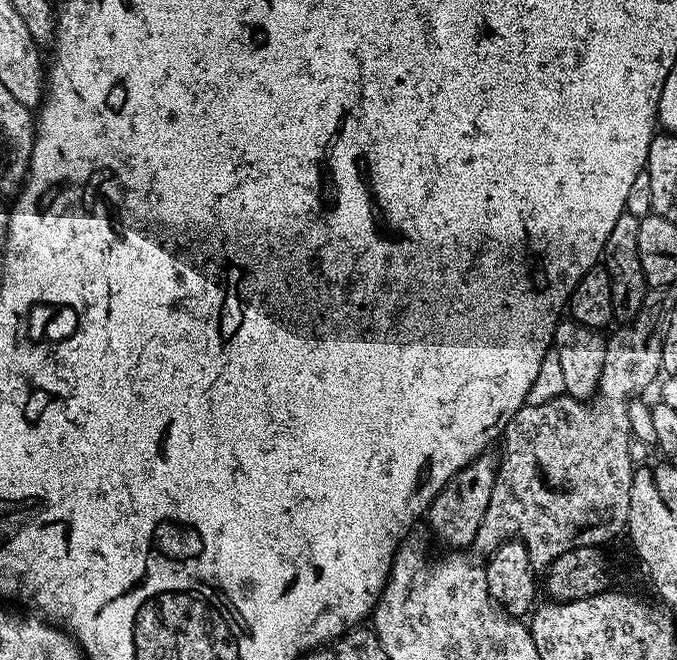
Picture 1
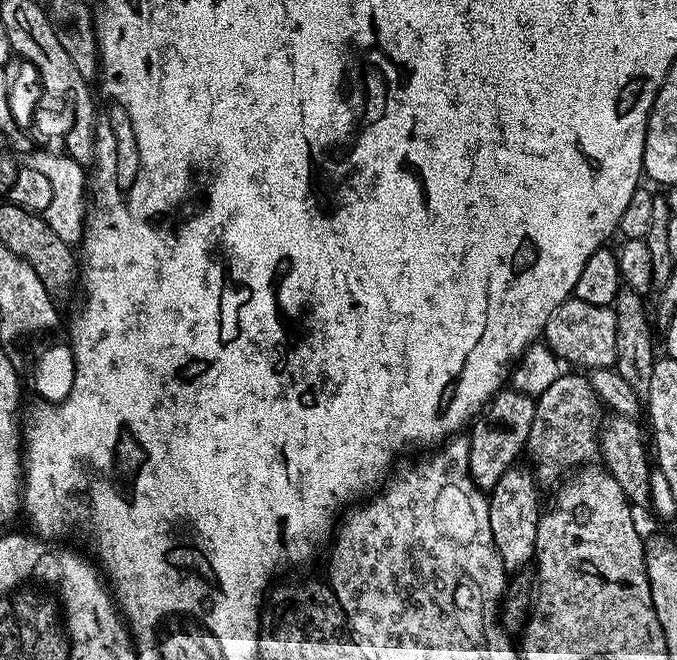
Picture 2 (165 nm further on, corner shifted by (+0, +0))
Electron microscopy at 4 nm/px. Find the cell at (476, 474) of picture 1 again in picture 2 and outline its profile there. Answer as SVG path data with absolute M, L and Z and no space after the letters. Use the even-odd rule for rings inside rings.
M511 386L496 393L479 416L473 419L467 433L470 446L470 478L481 490L491 490L507 470L520 460L520 452L527 449L530 426L534 426L536 401L524 392L516 392Z

